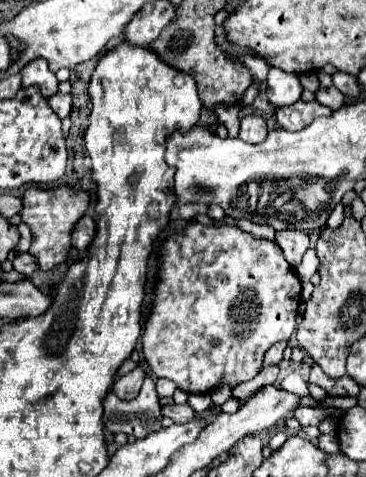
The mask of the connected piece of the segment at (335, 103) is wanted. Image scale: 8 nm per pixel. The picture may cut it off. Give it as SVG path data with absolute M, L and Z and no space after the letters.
M329 87L329 89L319 89L315 93L315 99L321 103L321 105L327 105L331 109L339 109L343 103L345 103L345 97L343 93L337 89L337 87Z

